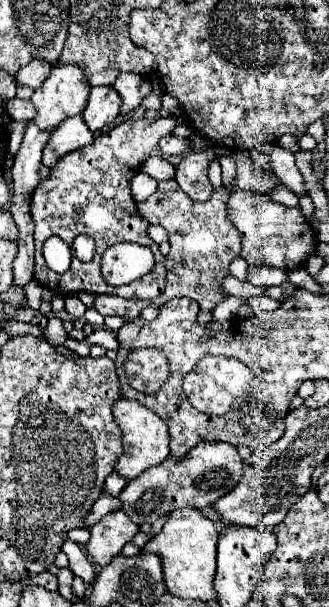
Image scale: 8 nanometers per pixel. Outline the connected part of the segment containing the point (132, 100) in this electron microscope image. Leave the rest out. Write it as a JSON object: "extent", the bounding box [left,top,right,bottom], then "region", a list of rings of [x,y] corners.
{"extent":[113,71,151,115],"region":[[[125,71],[119,73],[113,87],[121,97],[121,115],[127,115],[135,107],[139,107],[143,97],[151,93],[151,85],[147,77],[139,77],[135,73],[125,73]]]}

